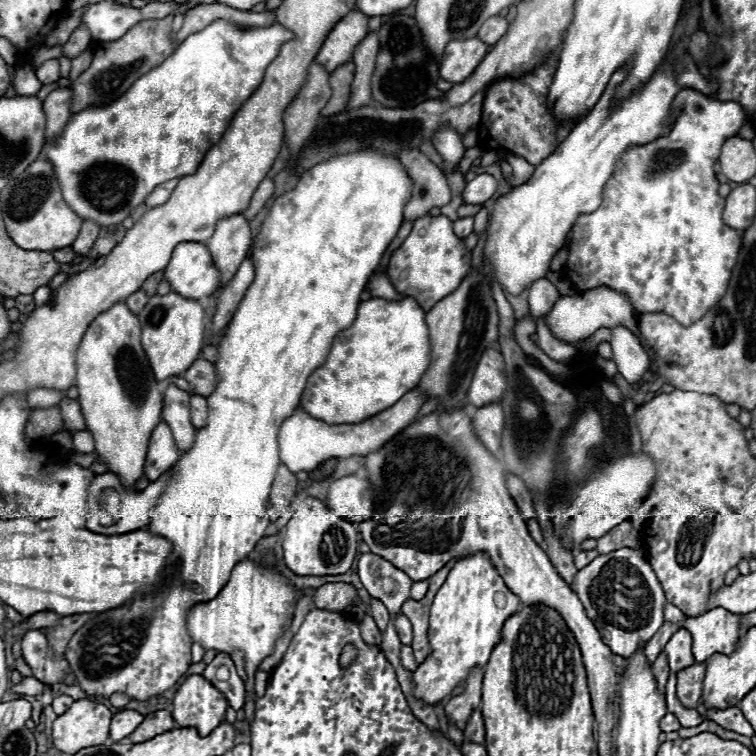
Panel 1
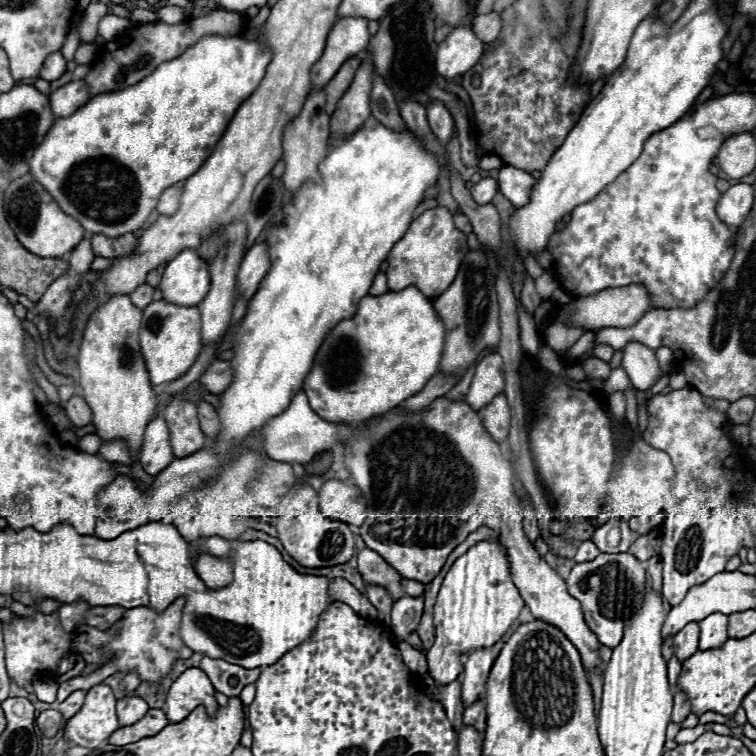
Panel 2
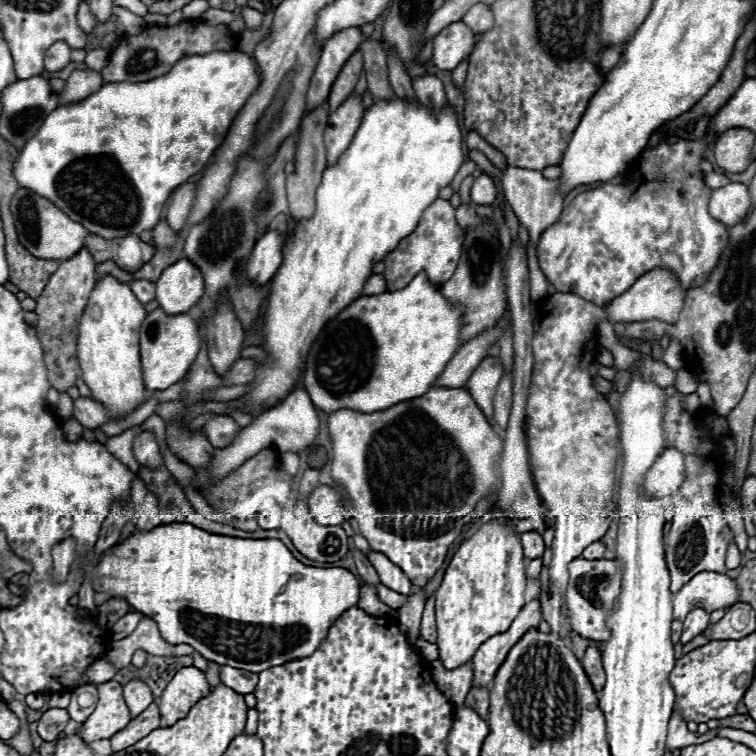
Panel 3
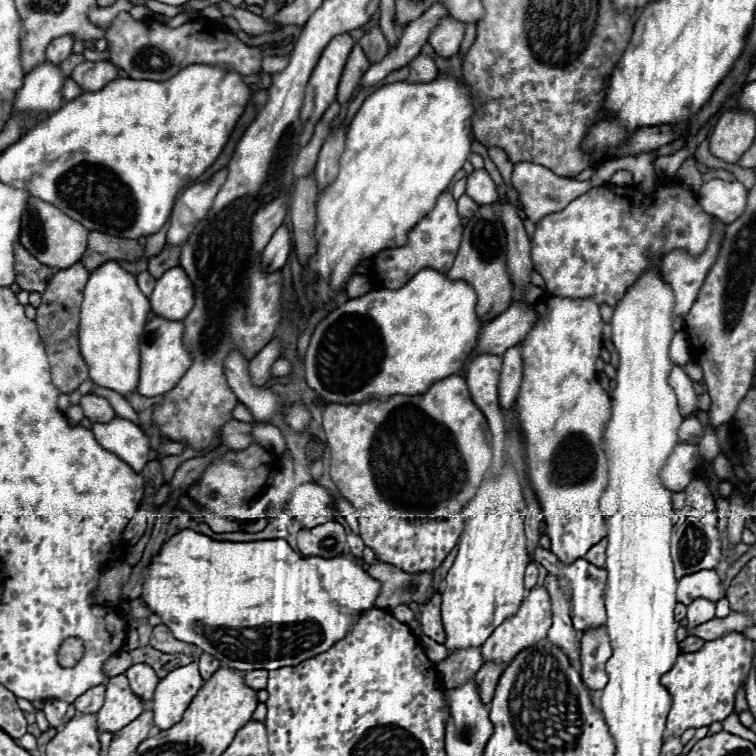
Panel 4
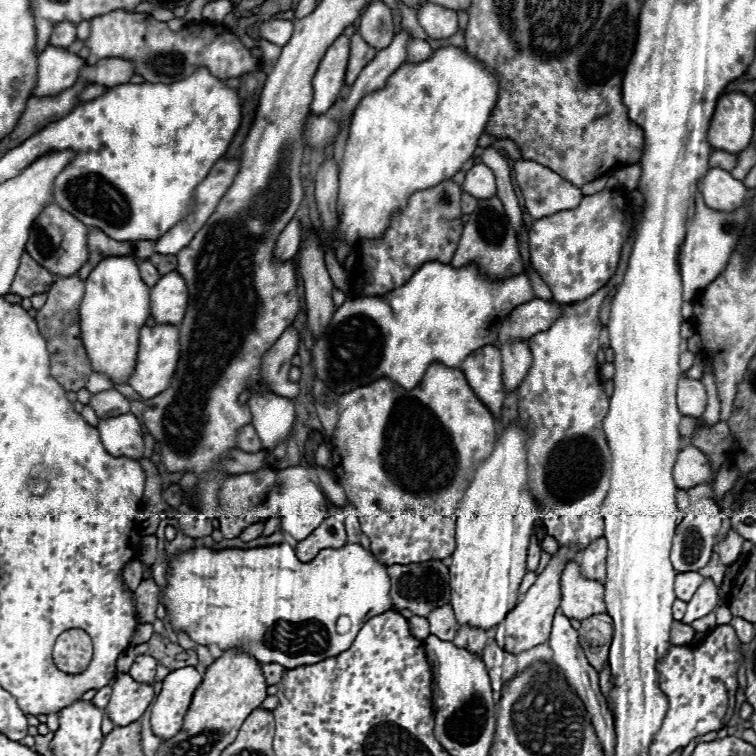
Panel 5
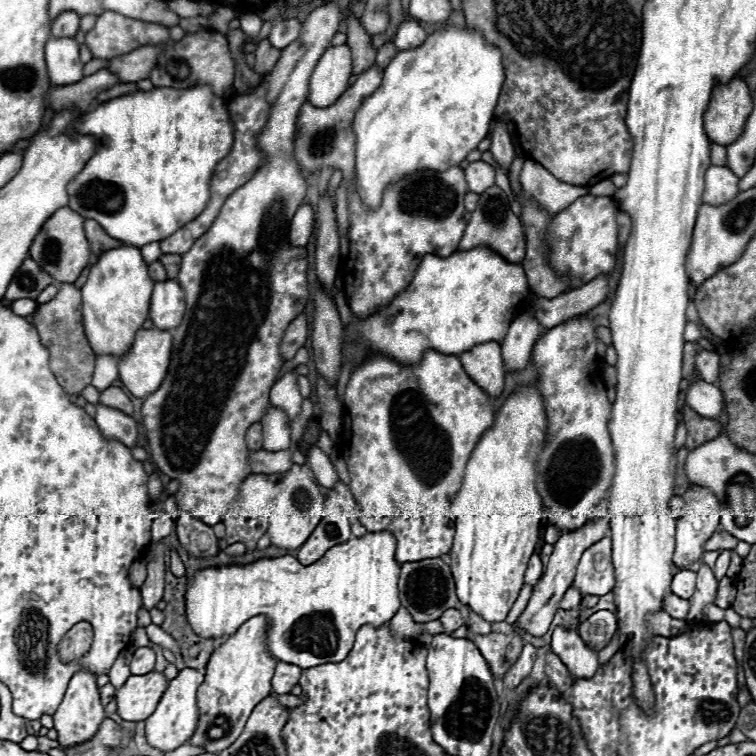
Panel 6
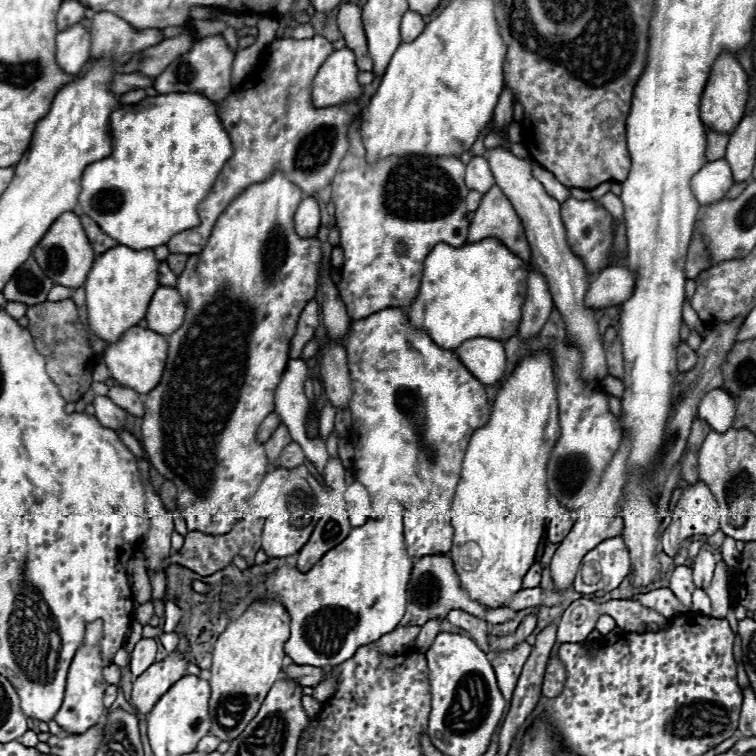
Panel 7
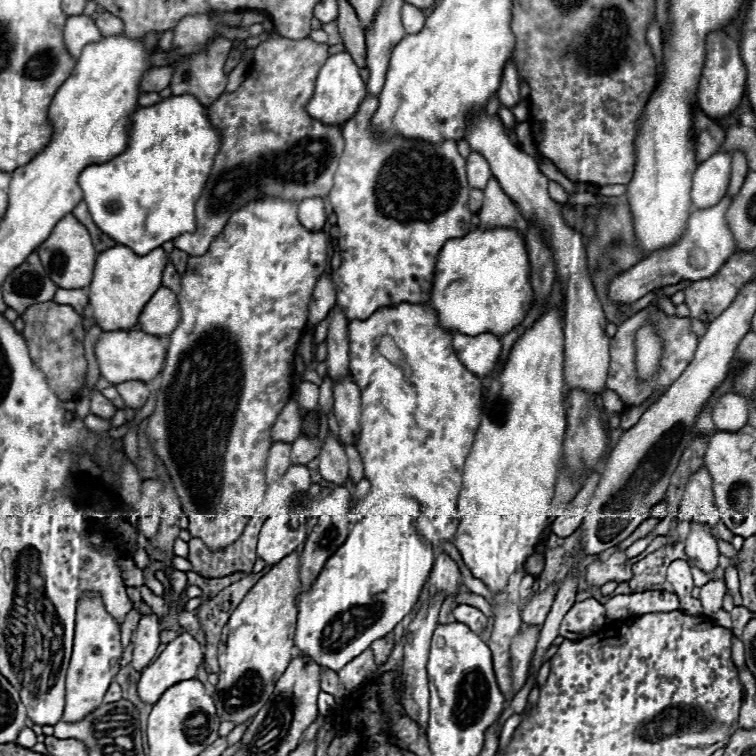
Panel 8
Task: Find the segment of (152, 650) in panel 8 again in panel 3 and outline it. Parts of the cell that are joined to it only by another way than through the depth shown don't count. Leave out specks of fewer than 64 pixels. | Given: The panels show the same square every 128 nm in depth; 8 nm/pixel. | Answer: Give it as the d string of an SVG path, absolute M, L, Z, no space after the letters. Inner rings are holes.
M136 678L124 686L124 702L130 710L130 716L136 718L140 712L144 712L154 702L154 698L152 698L150 688L142 680Z

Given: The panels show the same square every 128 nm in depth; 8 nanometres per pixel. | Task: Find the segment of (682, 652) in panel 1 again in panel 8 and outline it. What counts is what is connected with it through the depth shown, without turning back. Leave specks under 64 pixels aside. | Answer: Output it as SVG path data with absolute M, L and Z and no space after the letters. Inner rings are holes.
M692 524L686 538L688 562L698 566L702 572L712 572L718 566L718 546L712 530L706 524Z

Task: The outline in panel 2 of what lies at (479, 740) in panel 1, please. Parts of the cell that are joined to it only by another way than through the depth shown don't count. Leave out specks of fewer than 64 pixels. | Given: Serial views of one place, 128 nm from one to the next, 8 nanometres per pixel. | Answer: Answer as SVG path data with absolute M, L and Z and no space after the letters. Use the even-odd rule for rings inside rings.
M476 702L464 710L464 724L476 728L478 732L484 732L486 728L486 710L484 702Z

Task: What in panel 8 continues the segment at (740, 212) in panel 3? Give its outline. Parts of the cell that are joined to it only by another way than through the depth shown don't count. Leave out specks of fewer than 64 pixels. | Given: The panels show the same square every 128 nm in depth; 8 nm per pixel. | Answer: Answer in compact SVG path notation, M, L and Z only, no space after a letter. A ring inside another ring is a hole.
M718 152L708 160L700 162L692 178L692 202L694 208L710 208L718 204L726 192L730 182L730 156Z

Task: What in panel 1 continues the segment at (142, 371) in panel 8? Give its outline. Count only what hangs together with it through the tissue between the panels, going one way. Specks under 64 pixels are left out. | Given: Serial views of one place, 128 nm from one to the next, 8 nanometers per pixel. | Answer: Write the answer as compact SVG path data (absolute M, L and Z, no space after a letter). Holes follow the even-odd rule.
M176 292L164 296L156 294L148 300L146 308L138 314L138 320L142 324L142 346L158 380L186 372L200 358L206 330L204 316L204 308L196 300L186 300Z

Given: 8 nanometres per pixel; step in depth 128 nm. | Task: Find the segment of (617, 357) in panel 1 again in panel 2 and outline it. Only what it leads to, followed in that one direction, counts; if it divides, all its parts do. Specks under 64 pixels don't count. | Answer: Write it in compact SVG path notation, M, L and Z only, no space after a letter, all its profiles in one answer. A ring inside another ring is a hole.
M628 342L622 348L622 368L636 390L648 390L662 374L654 350L640 342Z

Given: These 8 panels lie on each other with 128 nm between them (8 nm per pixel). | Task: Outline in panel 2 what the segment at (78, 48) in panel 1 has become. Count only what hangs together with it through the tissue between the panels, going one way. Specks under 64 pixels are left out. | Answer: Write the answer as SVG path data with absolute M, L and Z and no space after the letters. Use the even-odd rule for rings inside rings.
M90 2L88 4L88 8L82 14L80 26L78 26L80 44L90 44L96 38L98 22L100 22L100 16L104 16L104 12L108 12L106 4L102 4L102 2Z

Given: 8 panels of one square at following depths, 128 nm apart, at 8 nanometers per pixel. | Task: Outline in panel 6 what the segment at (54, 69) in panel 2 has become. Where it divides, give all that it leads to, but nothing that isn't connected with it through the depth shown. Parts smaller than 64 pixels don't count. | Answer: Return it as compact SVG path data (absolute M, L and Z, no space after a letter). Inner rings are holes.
M62 12L54 24L52 24L52 36L54 38L70 38L78 32L80 16L76 12Z

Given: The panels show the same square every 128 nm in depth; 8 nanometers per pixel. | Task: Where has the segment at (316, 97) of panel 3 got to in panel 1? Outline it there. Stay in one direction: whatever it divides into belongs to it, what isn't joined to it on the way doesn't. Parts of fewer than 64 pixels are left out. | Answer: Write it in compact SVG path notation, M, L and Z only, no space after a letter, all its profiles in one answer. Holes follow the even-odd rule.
M360 10L348 12L324 40L316 56L316 62L322 64L328 72L336 70L340 64L352 60L354 48L362 42L366 34L368 34L368 16L362 14Z

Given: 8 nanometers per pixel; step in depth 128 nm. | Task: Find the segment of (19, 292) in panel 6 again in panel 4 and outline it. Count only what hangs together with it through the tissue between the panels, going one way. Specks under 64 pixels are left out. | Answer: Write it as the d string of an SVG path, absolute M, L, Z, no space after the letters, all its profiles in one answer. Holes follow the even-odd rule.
M18 240L14 242L14 258L16 284L26 292L44 292L48 280L54 274L54 268L38 262Z

